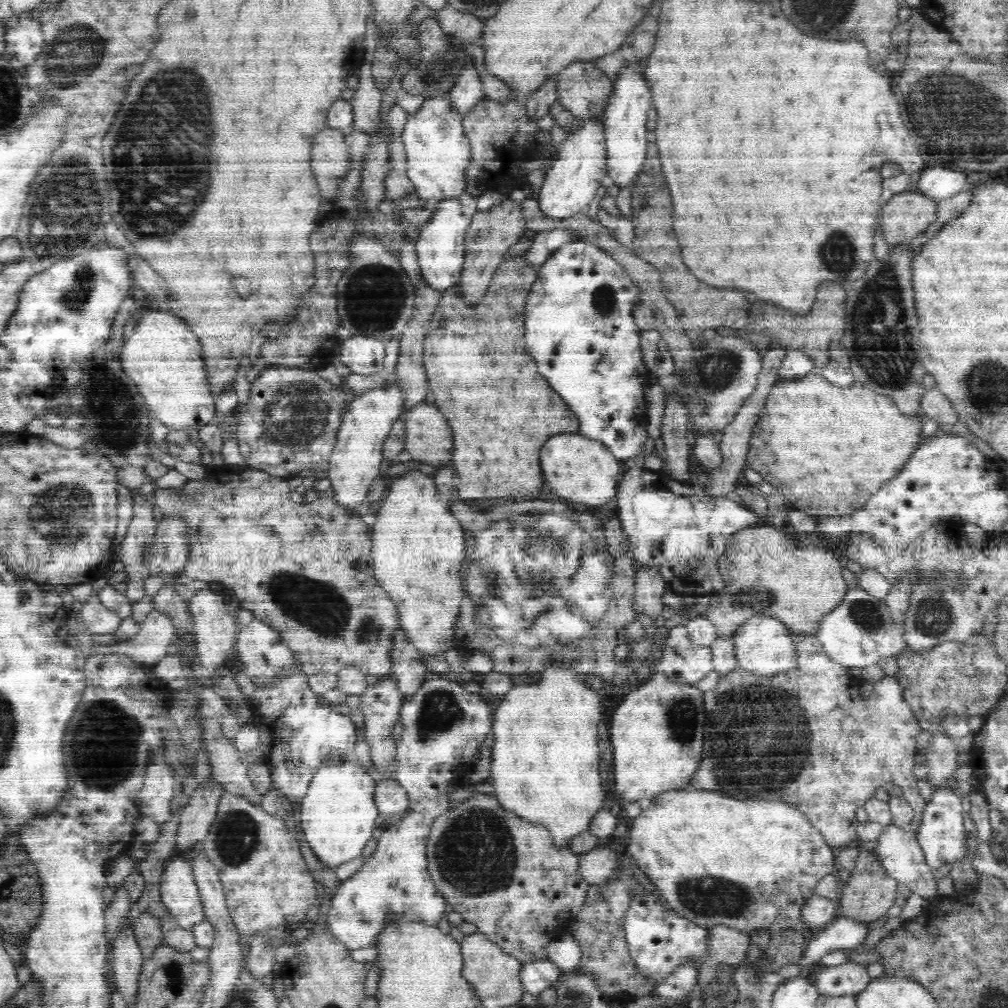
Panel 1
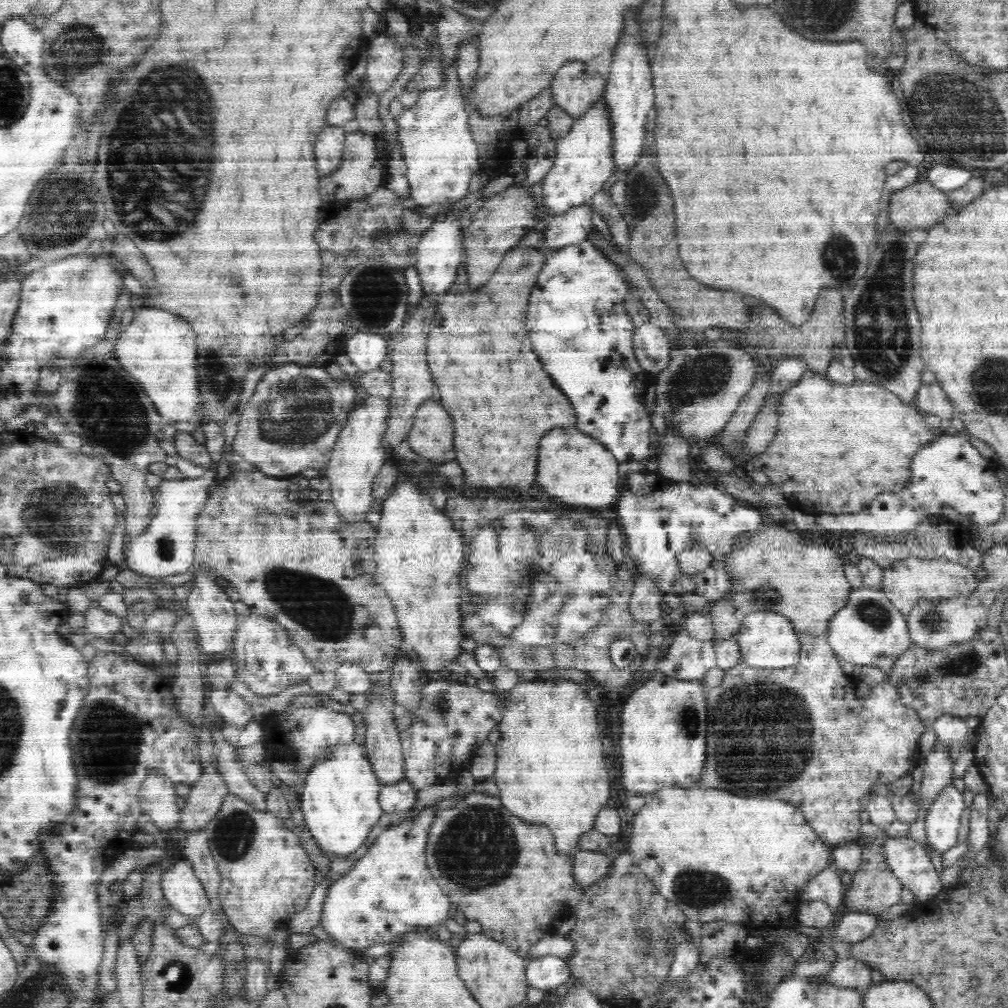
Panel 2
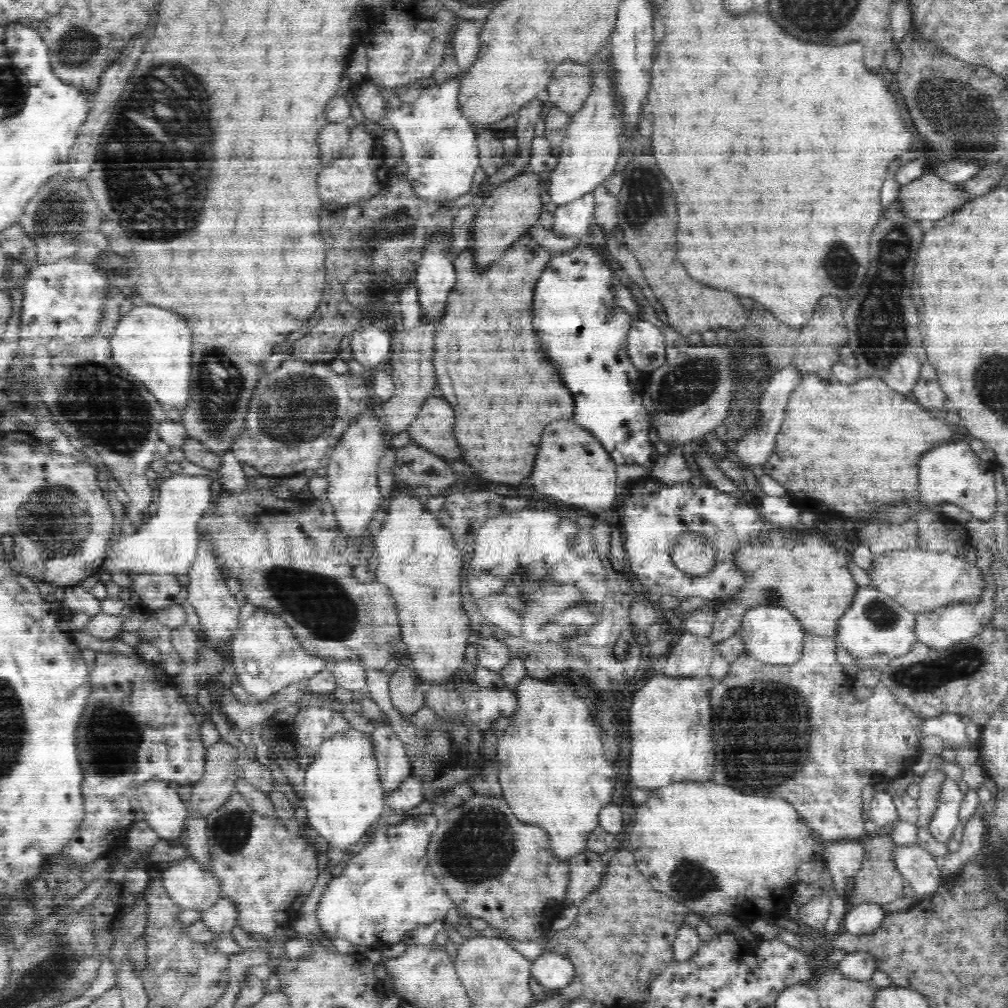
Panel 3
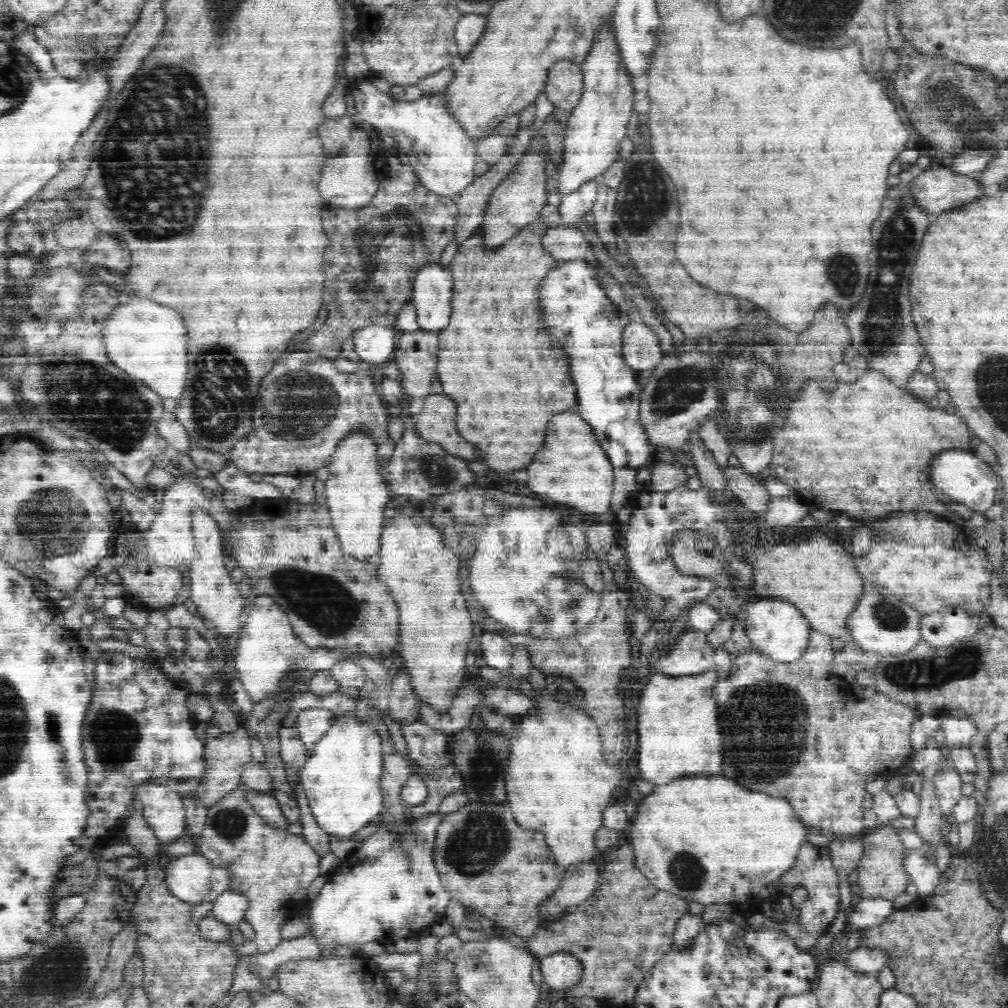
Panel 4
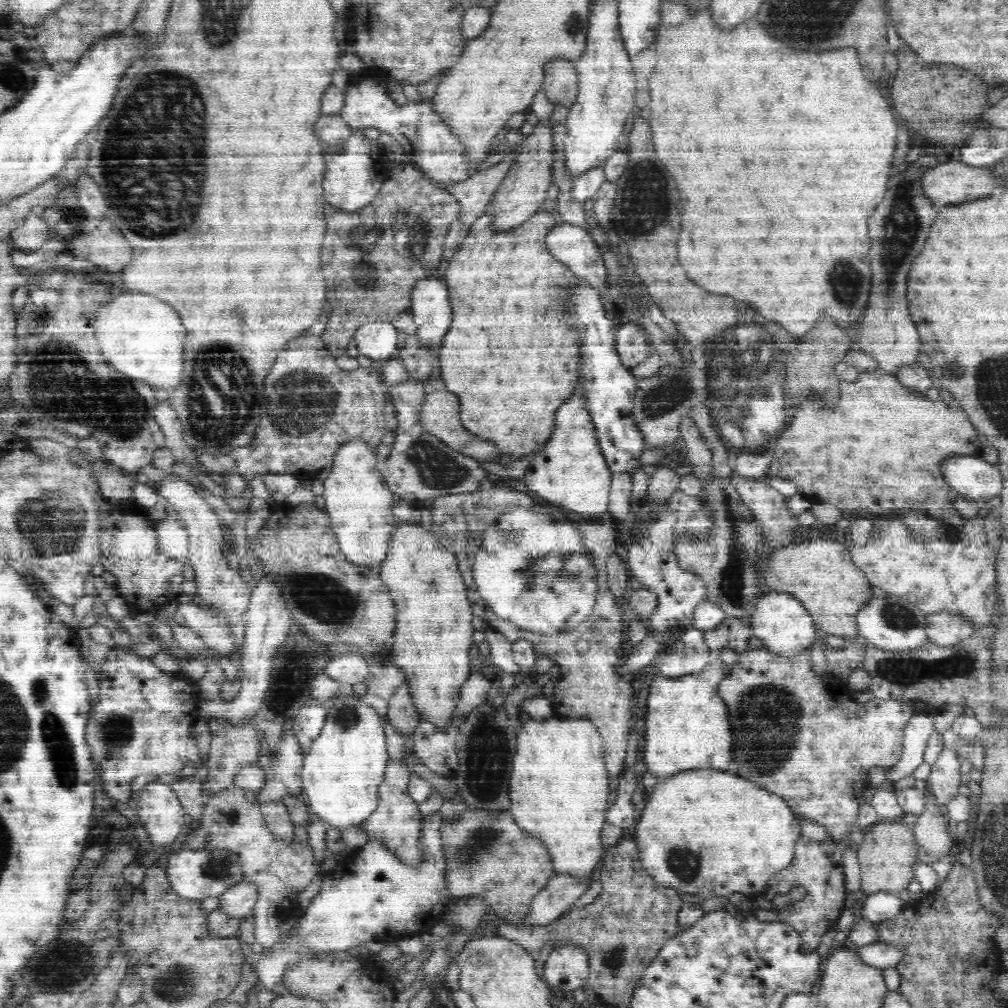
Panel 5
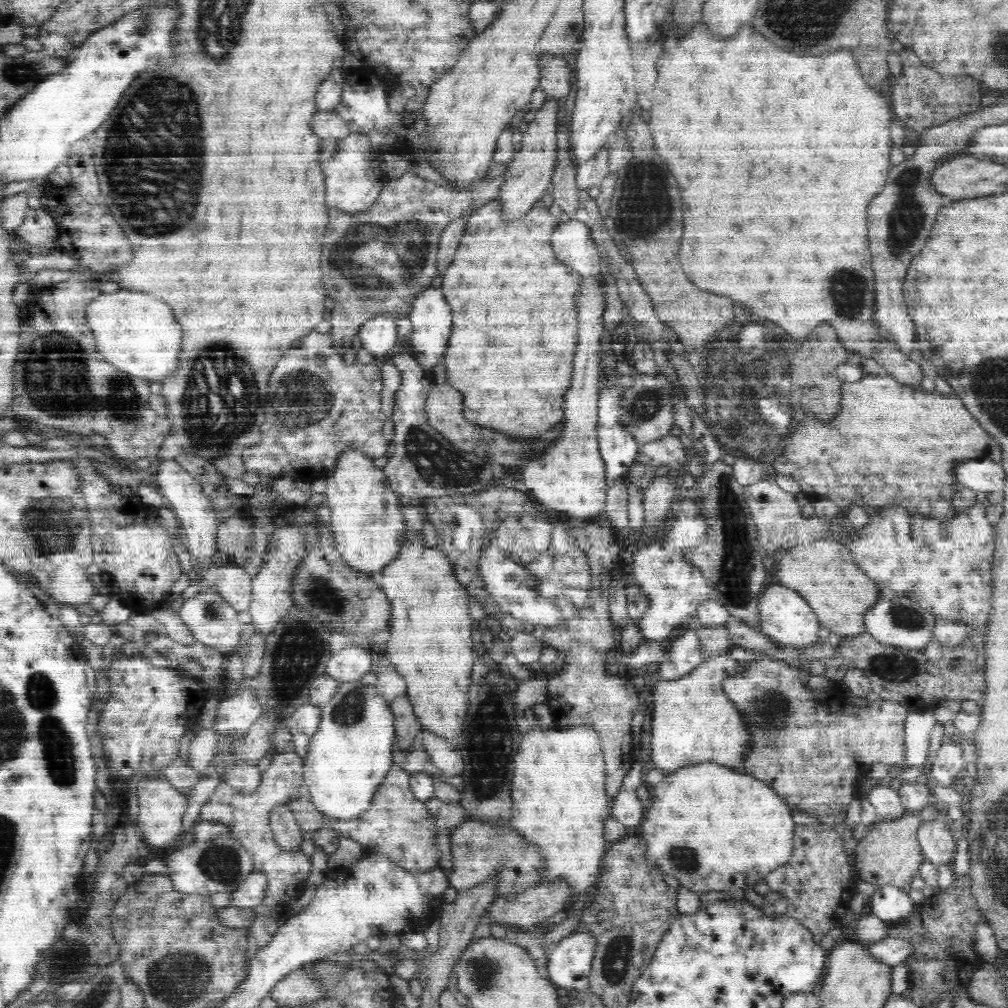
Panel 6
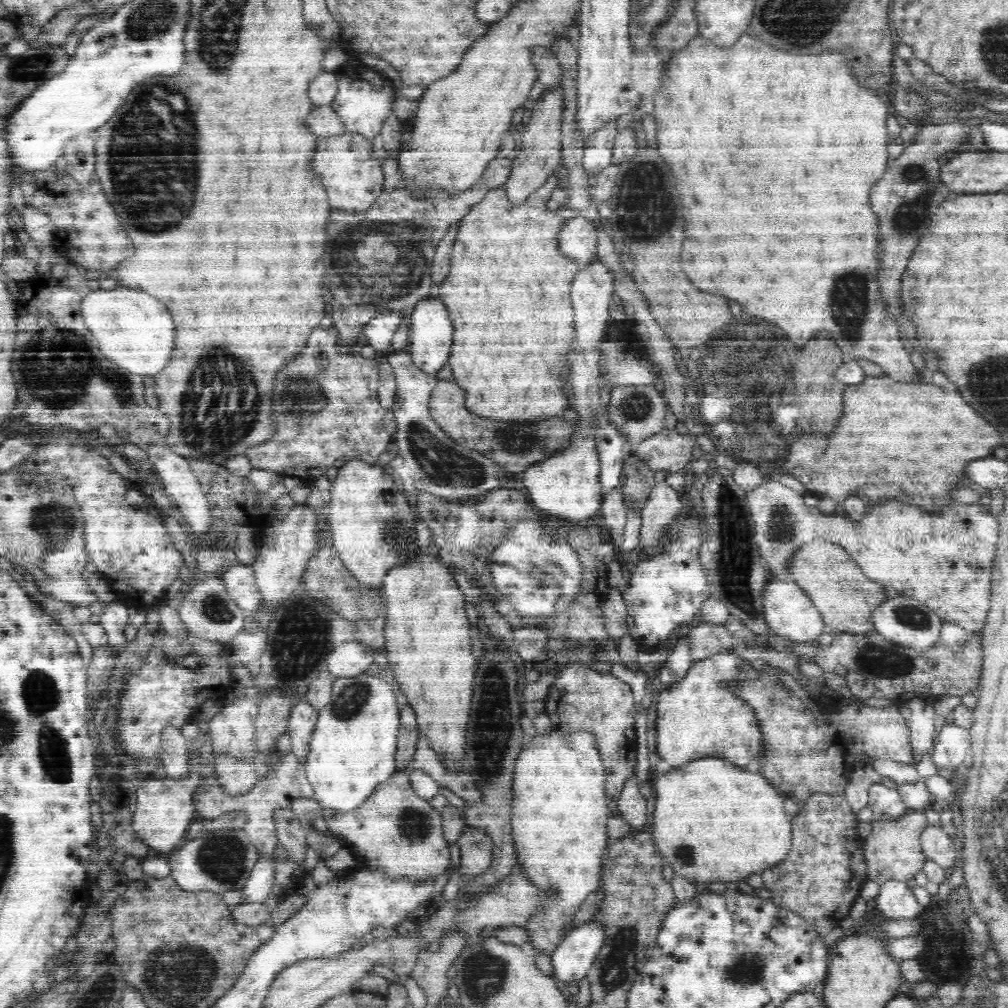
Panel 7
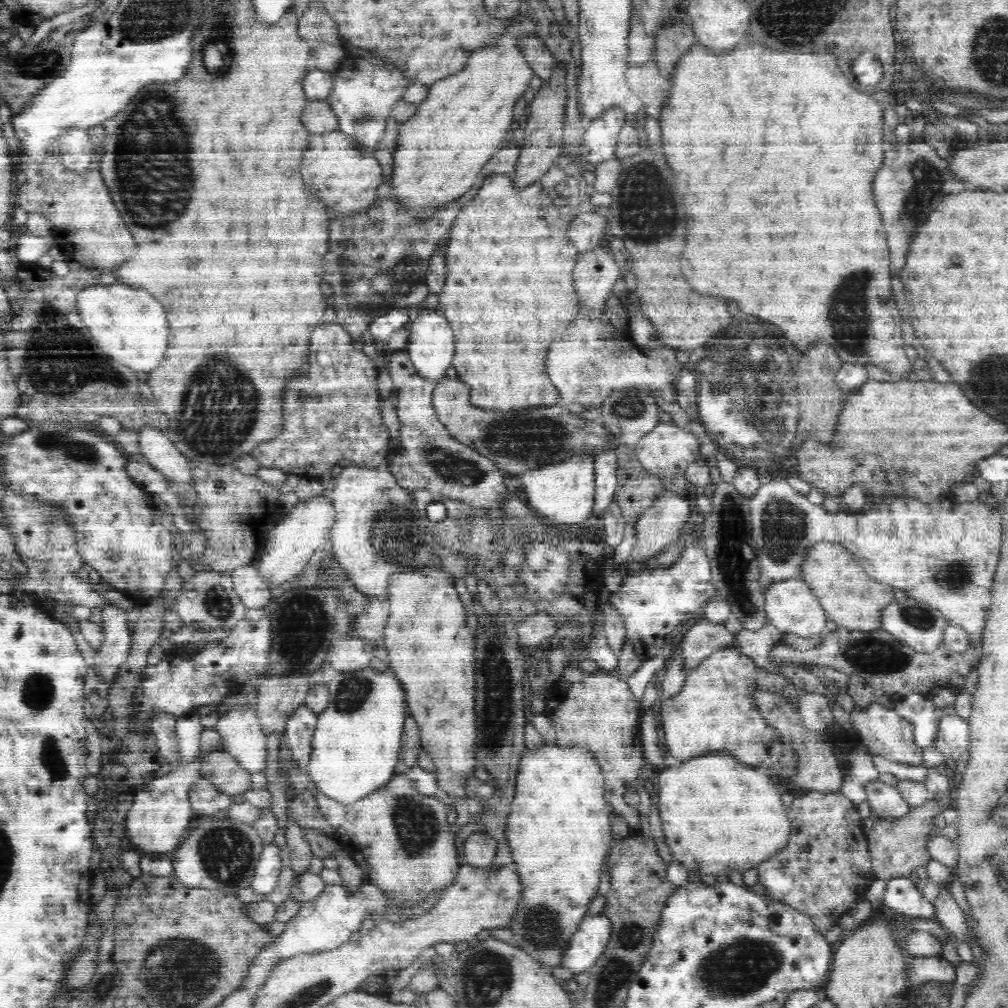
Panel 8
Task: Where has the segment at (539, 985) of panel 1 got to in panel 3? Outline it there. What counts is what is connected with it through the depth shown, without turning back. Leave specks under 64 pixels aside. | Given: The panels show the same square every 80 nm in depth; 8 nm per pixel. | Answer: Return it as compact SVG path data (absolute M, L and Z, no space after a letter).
M543 954L534 961L531 976L546 990L558 991L570 986L576 976L574 964L560 954Z

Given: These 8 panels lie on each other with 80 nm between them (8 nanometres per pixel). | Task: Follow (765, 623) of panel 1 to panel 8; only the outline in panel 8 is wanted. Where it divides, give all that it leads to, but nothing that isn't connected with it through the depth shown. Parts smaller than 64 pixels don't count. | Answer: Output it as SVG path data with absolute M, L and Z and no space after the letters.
M802 577L784 580L765 588L764 614L783 632L790 631L804 637L823 634L829 617L812 585L808 585Z

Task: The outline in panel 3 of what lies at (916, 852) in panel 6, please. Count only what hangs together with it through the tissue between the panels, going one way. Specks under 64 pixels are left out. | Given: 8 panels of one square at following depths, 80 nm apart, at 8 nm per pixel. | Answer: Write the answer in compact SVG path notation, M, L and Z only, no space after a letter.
M877 834L865 835L861 839L865 848L865 855L860 870L853 876L855 889L853 895L847 900L849 906L862 904L864 901L875 901L878 904L890 903L902 897L902 890L908 884L903 874L898 870L895 861L895 852L898 848L892 835Z

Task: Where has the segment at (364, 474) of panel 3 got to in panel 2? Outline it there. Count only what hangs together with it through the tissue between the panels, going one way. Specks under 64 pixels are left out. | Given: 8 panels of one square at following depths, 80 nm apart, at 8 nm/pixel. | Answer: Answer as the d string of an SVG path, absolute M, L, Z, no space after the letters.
M368 397L364 404L355 408L331 451L330 462L326 468L326 477L330 479L331 486L325 497L330 499L338 518L346 526L352 527L366 522L368 512L378 509L377 501L372 497L374 478L391 454L391 449L383 441L388 412L386 402L388 399Z

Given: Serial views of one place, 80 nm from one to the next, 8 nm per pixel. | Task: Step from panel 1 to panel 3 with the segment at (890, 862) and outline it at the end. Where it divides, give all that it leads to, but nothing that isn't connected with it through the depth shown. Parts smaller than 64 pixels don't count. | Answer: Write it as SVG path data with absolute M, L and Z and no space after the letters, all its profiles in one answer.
M920 845L898 847L895 852L898 870L913 888L916 899L931 897L943 880L940 866Z

